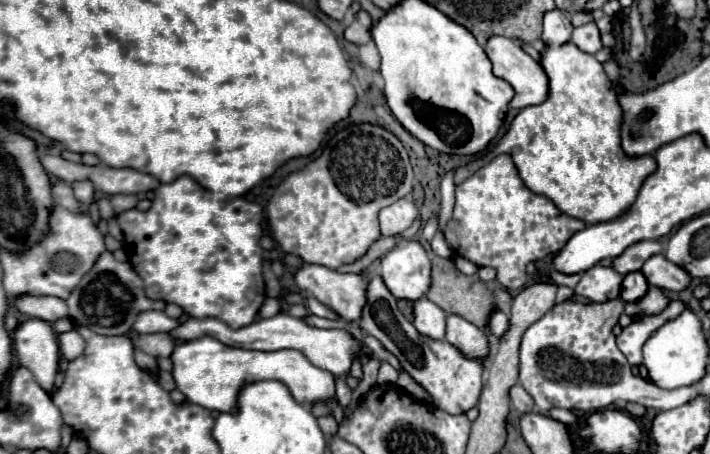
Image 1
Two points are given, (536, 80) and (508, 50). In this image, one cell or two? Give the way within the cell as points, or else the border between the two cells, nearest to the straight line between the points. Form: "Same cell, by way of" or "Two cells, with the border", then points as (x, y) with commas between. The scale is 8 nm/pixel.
Same cell, by way of (521, 64)

